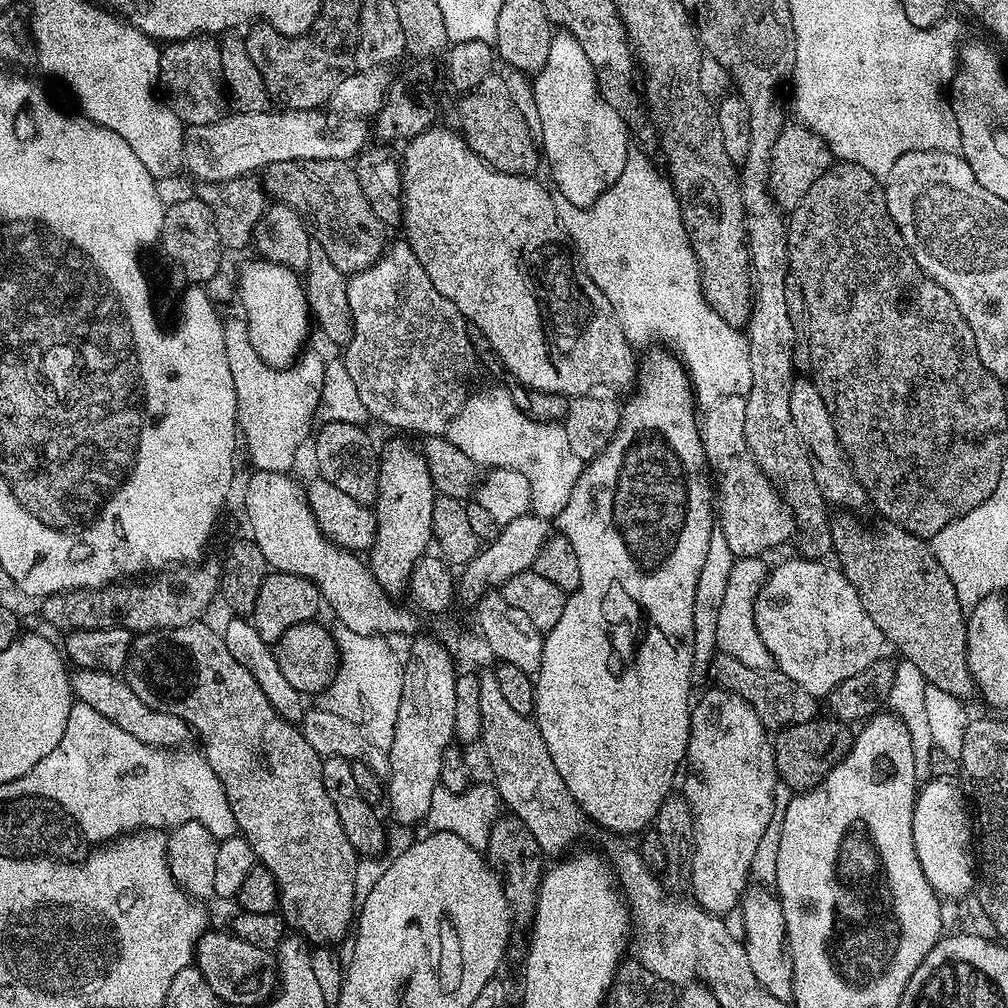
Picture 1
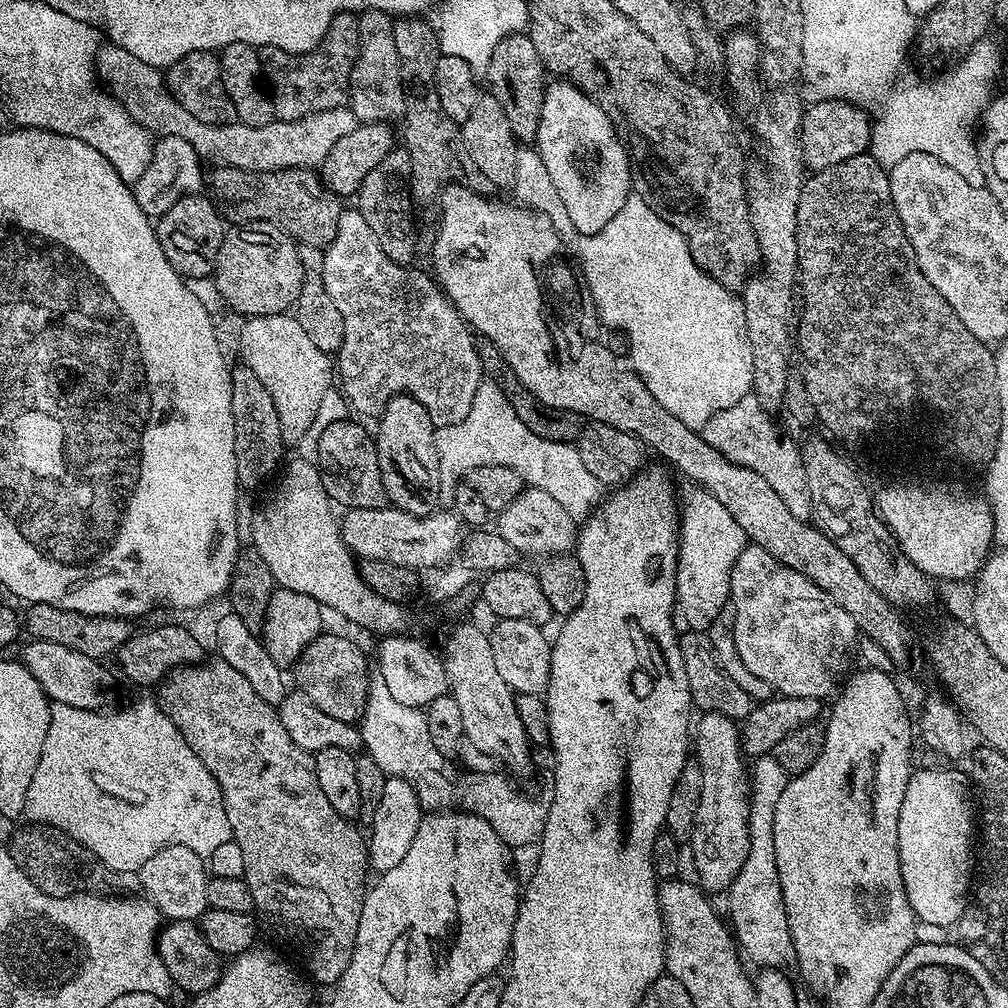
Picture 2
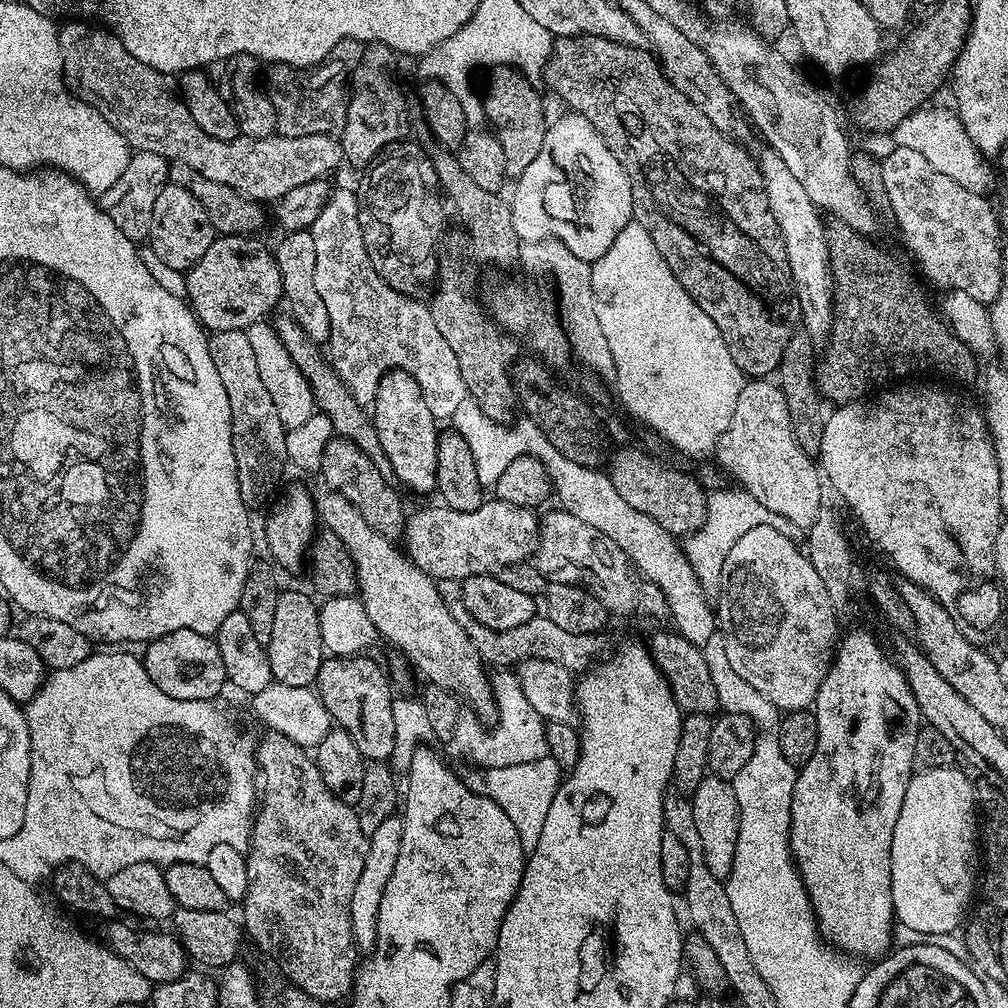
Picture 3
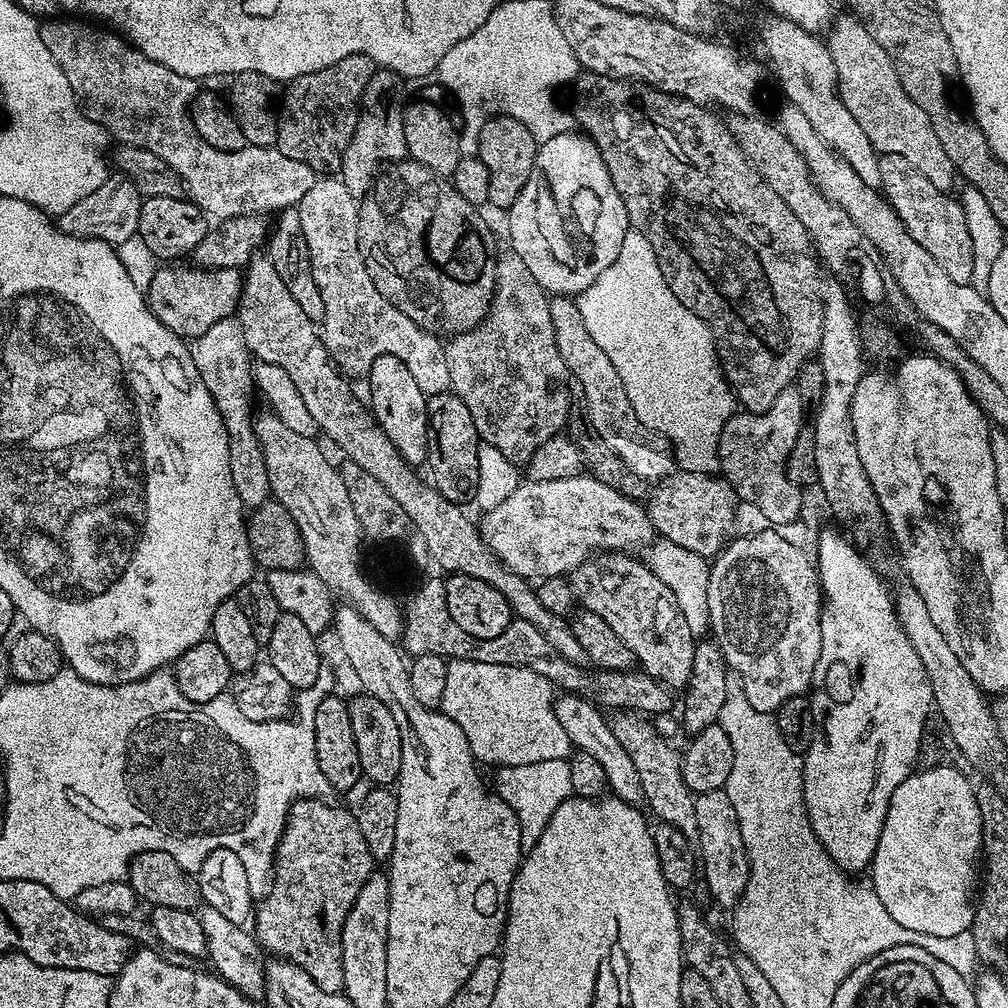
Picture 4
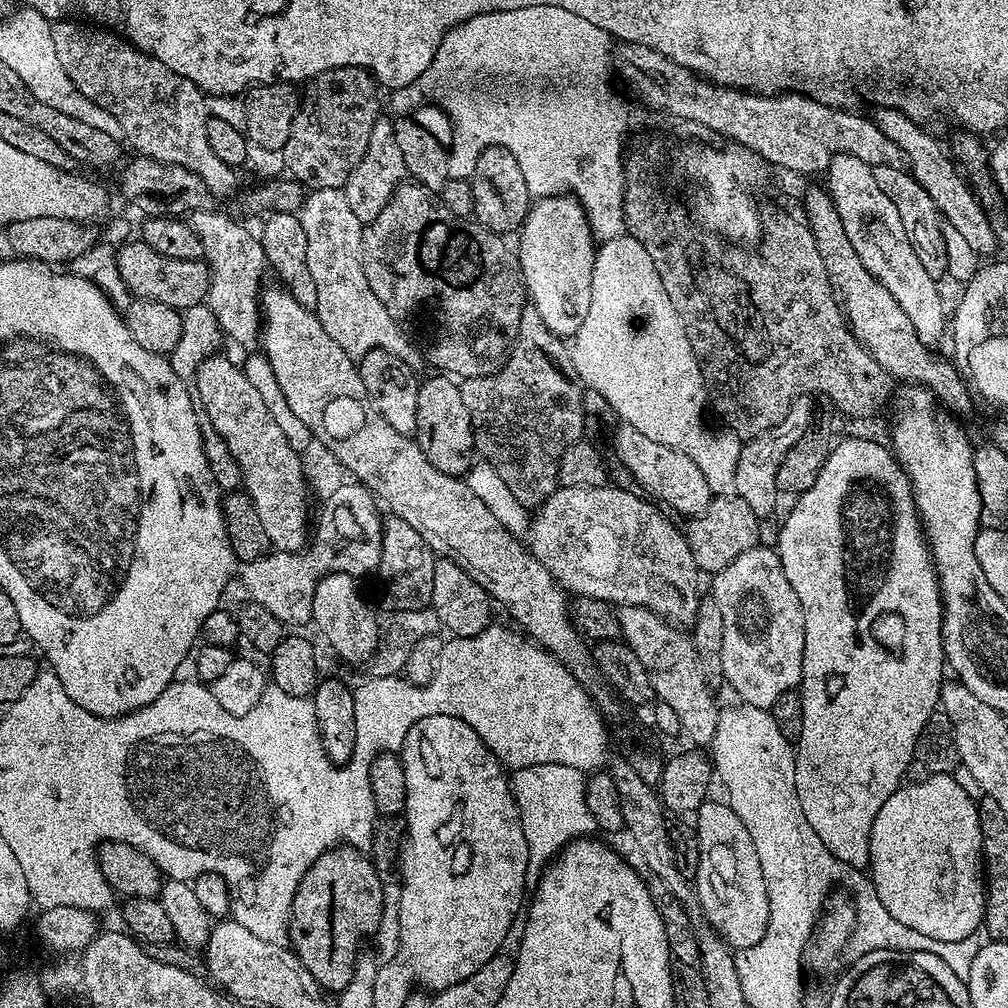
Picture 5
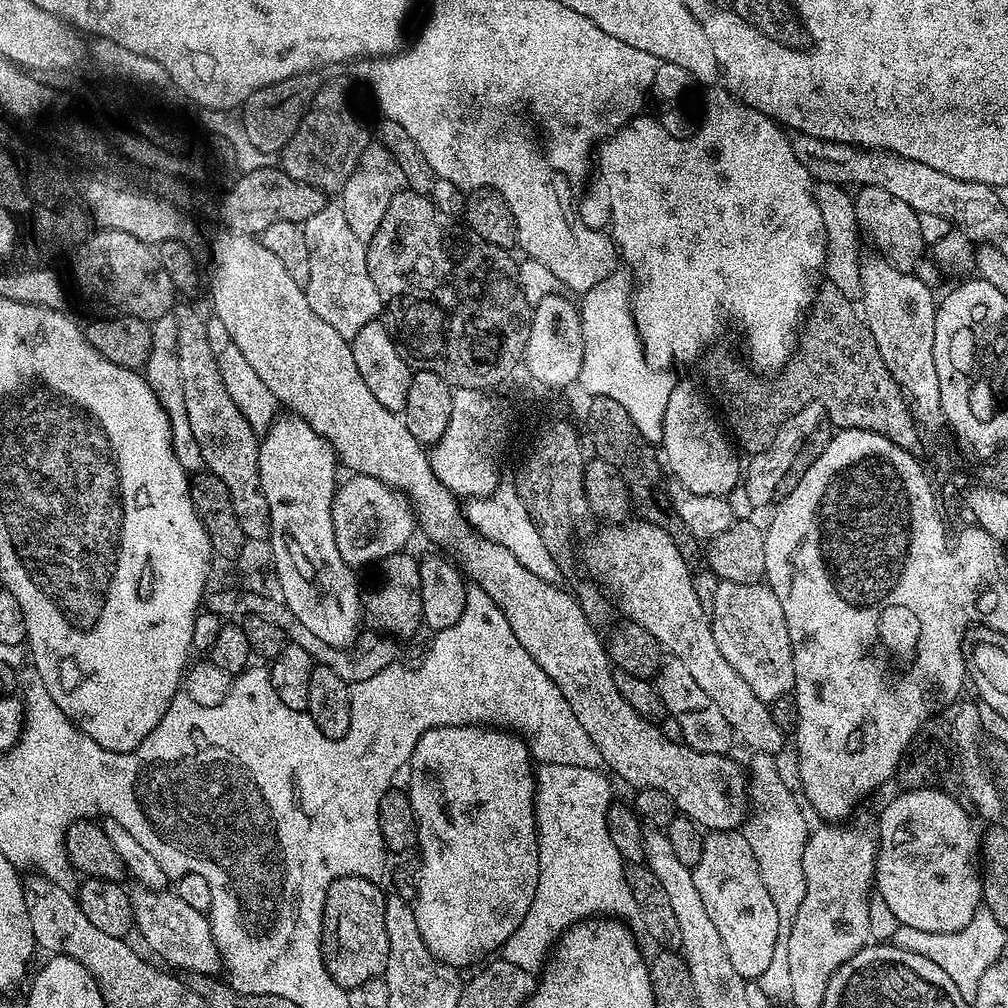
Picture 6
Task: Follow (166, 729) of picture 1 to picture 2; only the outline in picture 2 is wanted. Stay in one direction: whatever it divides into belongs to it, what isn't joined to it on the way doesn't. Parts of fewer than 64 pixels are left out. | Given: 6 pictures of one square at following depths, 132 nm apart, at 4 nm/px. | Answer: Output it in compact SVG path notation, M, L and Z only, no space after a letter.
M29 639L24 648L22 663L28 667L30 674L38 678L42 690L52 704L65 704L75 708L100 710L105 707L108 695L112 692L112 672L103 668L100 660L86 657L76 650L56 642Z

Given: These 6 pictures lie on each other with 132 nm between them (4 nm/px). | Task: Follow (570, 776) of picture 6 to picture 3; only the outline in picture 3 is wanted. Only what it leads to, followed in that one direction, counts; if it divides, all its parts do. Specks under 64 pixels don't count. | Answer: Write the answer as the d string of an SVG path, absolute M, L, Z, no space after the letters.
M547 755L534 762L522 762L518 766L473 767L471 771L472 780L467 781L468 790L482 794L490 802L498 802L498 806L506 810L506 818L514 822L514 830L525 853L531 854L538 846L538 838L542 838L542 826L546 823L550 802L554 802L554 794L558 794L560 789L562 770L558 762Z

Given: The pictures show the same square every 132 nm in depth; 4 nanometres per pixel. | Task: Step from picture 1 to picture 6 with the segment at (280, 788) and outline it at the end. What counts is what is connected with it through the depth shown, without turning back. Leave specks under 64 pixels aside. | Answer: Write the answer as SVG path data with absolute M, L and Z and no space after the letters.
M343 876L328 888L322 918L322 958L330 978L338 986L359 990L367 980L384 975L390 942L386 938L386 892L374 880Z

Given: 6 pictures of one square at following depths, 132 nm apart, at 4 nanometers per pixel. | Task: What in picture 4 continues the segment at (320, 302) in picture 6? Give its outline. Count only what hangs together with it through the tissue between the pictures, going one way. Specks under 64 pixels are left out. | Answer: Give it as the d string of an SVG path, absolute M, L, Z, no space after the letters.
M318 178L310 190L306 190L306 198L299 202L302 218L302 234L306 238L308 260L312 264L312 277L322 294L322 306L326 306L326 314L322 321L322 337L329 358L345 377L367 377L370 366L374 366L374 358L393 356L406 362L406 370L414 374L414 382L418 382L418 390L426 397L437 396L451 389L450 369L446 367L446 354L441 341L431 332L422 330L402 310L398 310L374 286L370 274L364 269L364 259L358 246L358 207L357 197L346 190L346 186L338 178Z

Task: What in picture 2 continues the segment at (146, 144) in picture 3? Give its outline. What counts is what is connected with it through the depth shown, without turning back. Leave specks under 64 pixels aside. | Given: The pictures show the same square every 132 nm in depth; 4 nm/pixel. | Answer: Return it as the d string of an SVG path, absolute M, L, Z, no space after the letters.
M111 42L101 43L100 49L96 51L96 74L103 83L104 80L108 83L106 85L107 91L111 93L117 104L121 104L128 111L128 116L135 124L141 124L143 128L148 129L157 137L186 138L186 142L190 142L190 146L194 146L194 150L205 161L216 160L212 162L229 168L241 168L251 172L273 172L274 170L286 170L287 168L315 169L323 164L326 154L330 154L330 149L345 134L350 134L350 130L354 130L358 123L351 107L341 106L315 112L309 116L304 116L301 120L277 120L273 118L270 123L261 128L246 126L239 122L203 124L198 122L198 118L194 118L194 114L190 114L187 110L182 110L182 106L178 106L176 99L170 94L165 73L161 69L142 62L142 58L134 58L134 54L130 54L130 50Z

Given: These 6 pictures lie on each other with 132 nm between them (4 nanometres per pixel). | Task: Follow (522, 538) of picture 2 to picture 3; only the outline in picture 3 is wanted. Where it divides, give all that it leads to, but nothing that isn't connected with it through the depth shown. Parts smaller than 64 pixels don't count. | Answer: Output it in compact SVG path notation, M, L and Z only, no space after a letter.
M571 510L548 512L545 516L539 517L534 563L548 584L573 584L579 588L585 588L609 613L615 614L617 612L620 616L667 617L669 615L668 603L662 594L662 590L653 580L638 574L632 561L618 546L618 542L608 540L606 534L602 534L602 530L594 530L594 526L574 518Z

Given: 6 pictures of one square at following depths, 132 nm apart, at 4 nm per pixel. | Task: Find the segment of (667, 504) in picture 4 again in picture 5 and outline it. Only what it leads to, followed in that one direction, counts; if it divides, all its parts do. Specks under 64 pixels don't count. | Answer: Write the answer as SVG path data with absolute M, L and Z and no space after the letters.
M735 494L717 496L702 510L702 514L691 517L687 521L686 535L688 545L694 554L694 562L701 573L715 574L722 571L738 554L746 554L746 550L757 547L759 541L760 520Z

